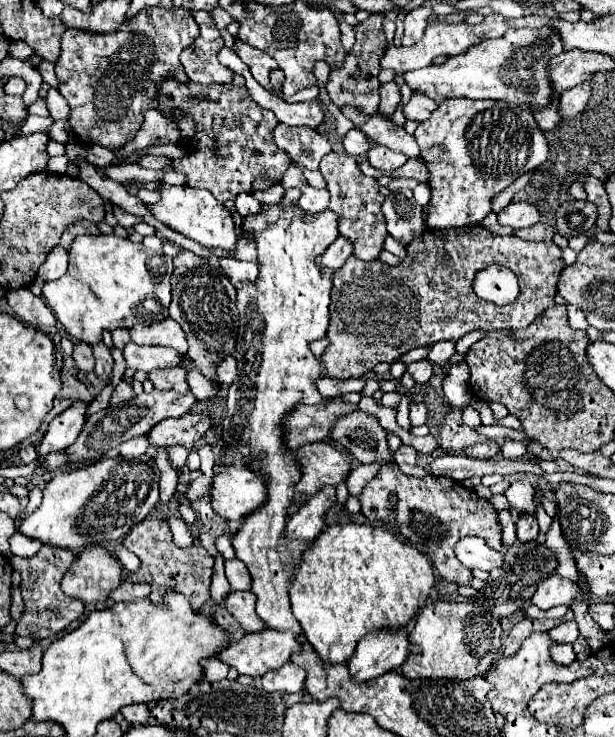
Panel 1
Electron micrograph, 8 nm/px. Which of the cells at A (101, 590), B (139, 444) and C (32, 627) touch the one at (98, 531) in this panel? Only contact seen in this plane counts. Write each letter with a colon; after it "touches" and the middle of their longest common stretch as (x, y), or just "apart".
A: touches (87, 546)
B: touches (127, 458)
C: touches (60, 547)

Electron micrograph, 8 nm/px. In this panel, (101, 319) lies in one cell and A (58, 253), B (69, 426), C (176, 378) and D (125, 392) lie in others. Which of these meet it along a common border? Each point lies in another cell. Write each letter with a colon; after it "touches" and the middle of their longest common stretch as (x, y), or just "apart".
A: touches (65, 271)
B: apart
C: apart
D: apart

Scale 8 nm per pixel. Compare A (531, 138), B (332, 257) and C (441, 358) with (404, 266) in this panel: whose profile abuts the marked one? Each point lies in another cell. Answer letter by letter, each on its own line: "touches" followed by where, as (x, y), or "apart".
A: touches (452, 226)
B: touches (342, 264)
C: touches (441, 340)

